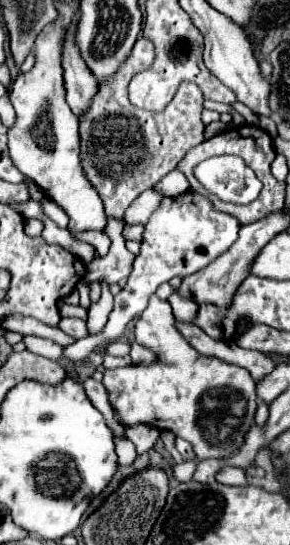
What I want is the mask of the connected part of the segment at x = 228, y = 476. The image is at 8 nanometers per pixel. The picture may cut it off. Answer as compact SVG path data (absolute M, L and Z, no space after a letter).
M227 466L217 474L217 482L221 482L221 484L245 484L245 472L241 468Z

